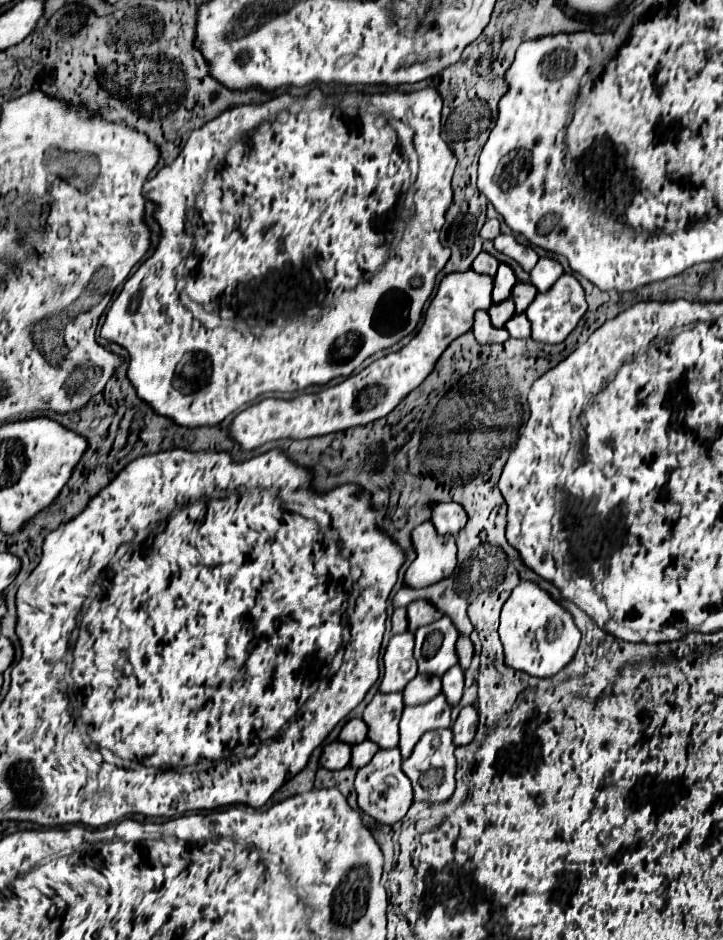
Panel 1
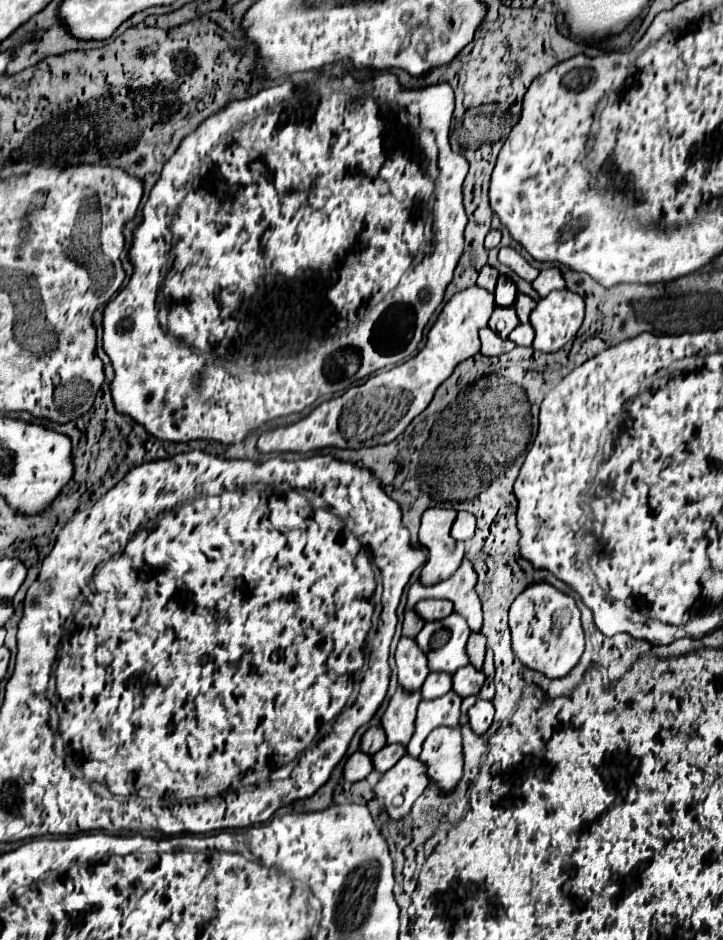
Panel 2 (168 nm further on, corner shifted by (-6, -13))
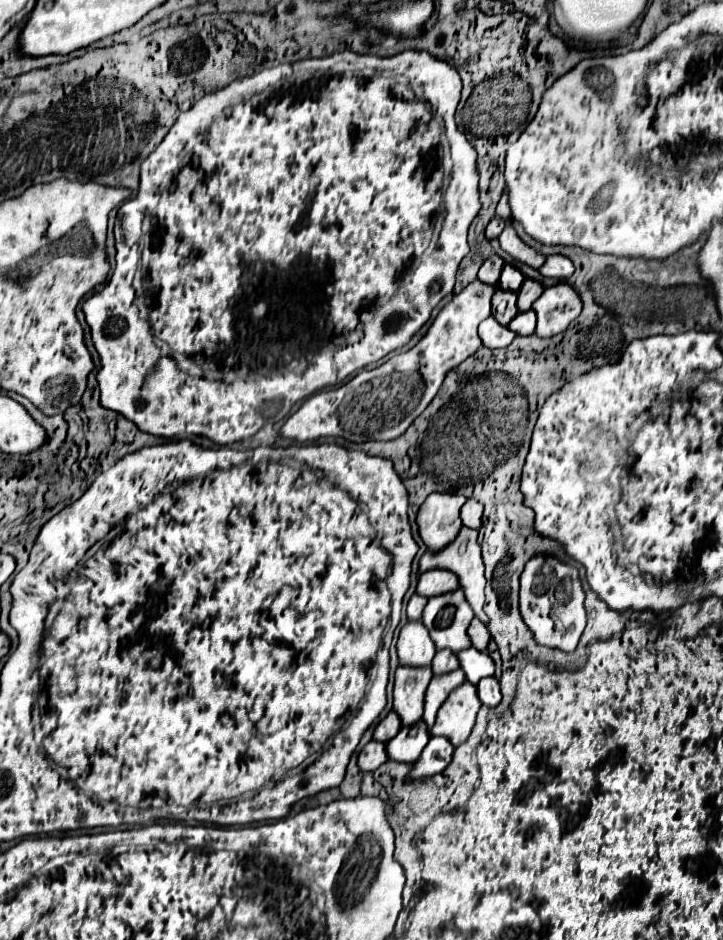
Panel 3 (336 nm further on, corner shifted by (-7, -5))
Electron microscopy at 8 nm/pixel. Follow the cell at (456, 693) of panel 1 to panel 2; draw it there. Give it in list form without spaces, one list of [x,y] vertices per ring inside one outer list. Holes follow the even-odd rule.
[[[466,665],[458,669],[458,673],[452,677],[452,689],[464,699],[468,695],[478,695],[480,687],[484,683],[484,673],[476,671],[472,665]]]

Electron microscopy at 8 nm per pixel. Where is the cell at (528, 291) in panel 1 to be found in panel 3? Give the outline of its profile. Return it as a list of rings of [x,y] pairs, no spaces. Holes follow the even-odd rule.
[[[525,279],[519,293],[517,293],[519,295],[519,301],[517,301],[519,311],[529,311],[531,305],[541,297],[541,293],[543,293],[543,285],[539,281]]]

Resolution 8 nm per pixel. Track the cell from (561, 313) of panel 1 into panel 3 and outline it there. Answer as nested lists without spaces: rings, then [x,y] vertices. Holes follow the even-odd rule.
[[[559,283],[543,291],[543,295],[533,303],[533,311],[537,313],[535,333],[539,337],[553,337],[563,333],[569,323],[579,317],[581,299],[571,285]]]

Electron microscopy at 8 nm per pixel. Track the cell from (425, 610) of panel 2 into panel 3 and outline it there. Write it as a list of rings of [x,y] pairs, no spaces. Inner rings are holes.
[[[429,569],[419,577],[417,593],[425,595],[425,597],[435,597],[435,595],[455,591],[457,587],[459,587],[459,581],[457,581],[455,573],[451,573],[447,569]]]

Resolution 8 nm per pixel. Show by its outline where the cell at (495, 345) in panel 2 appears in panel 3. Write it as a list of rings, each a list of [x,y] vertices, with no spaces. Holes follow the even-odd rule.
[[[487,317],[479,325],[479,337],[481,337],[481,341],[483,341],[485,347],[489,347],[489,349],[501,349],[501,347],[507,347],[515,339],[515,333],[509,331],[507,327],[499,325],[495,321],[495,317]]]

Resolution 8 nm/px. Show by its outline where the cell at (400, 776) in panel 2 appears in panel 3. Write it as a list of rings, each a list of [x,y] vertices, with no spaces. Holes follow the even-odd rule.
[[[431,737],[427,747],[423,749],[419,761],[413,763],[411,777],[419,779],[419,777],[429,777],[429,775],[443,771],[451,763],[453,751],[455,751],[455,747],[451,745],[451,741],[447,741],[447,737]]]

